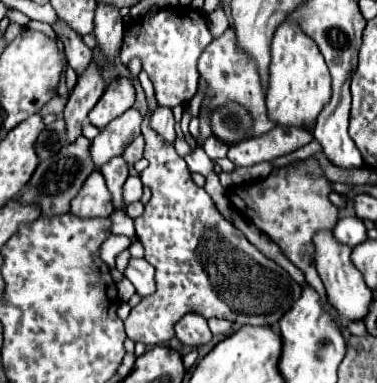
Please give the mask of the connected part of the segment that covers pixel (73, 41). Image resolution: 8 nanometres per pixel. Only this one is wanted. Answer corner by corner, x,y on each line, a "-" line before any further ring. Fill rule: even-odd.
57,17
57,21
53,23
53,31
59,35
59,39
63,41
63,47
65,47
65,55
67,55
67,61
69,65
77,71
77,73
83,73
93,57
93,51
83,43
81,35
75,33
73,29
69,29
69,25
65,25
65,21
61,21

